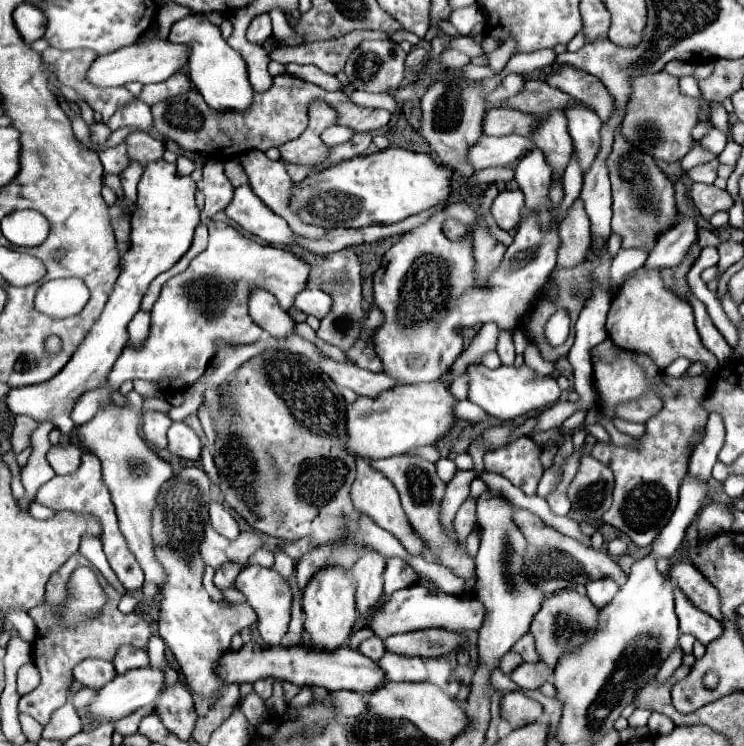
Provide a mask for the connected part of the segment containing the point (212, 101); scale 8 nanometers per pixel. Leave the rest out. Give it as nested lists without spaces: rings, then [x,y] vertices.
[[[202,14],[186,16],[178,20],[168,40],[174,44],[186,44],[188,46],[188,72],[192,84],[198,88],[198,92],[204,96],[206,104],[216,110],[244,110],[252,104],[254,90],[248,84],[248,74],[244,60],[240,52],[228,46],[228,42],[222,38],[220,28],[214,26],[208,18],[202,18]]]

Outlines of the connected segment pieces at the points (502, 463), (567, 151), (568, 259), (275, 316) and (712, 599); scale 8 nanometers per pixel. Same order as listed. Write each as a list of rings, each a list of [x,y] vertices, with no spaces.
[[[524,436],[506,448],[488,452],[484,456],[484,464],[488,472],[506,476],[514,486],[522,488],[526,494],[536,494],[538,480],[544,472],[538,454],[540,450],[534,440]]]
[[[548,112],[540,122],[540,128],[532,134],[534,144],[544,152],[546,162],[552,168],[552,176],[556,176],[556,180],[562,178],[574,152],[566,122],[568,120],[564,112]]]
[[[578,198],[560,224],[560,248],[556,268],[574,268],[586,260],[591,245],[590,220]]]
[[[254,288],[248,298],[248,310],[252,320],[260,328],[264,328],[270,336],[284,338],[292,334],[292,328],[294,328],[292,316],[280,308],[278,300],[268,290]]]
[[[690,562],[674,564],[668,574],[686,592],[686,596],[692,600],[692,604],[696,604],[700,610],[708,612],[710,616],[716,616],[716,620],[724,620],[722,610],[720,610],[718,590]]]

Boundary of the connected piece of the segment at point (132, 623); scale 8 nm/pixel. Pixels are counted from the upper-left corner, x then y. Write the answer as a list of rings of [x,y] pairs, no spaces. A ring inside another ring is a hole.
[[[74,554],[58,572],[52,574],[50,582],[46,584],[46,600],[48,602],[44,602],[44,604],[40,604],[40,608],[32,608],[28,612],[36,620],[36,626],[38,626],[38,636],[34,640],[32,658],[34,658],[34,664],[38,666],[38,670],[40,670],[42,682],[40,682],[40,686],[36,690],[32,690],[30,694],[26,694],[26,696],[20,698],[20,706],[18,706],[20,712],[30,714],[42,726],[48,724],[52,712],[56,712],[58,708],[62,708],[66,704],[68,680],[70,680],[72,668],[78,664],[78,660],[84,660],[84,658],[90,658],[90,656],[112,660],[114,654],[116,654],[116,650],[120,646],[124,646],[124,644],[130,644],[134,648],[146,648],[148,638],[150,638],[150,626],[148,626],[148,622],[142,616],[138,616],[138,614],[122,614],[118,610],[120,598],[122,598],[122,594],[114,586],[110,586],[106,582],[106,578],[82,554]],[[78,566],[88,566],[88,568],[92,568],[96,572],[96,576],[100,578],[100,586],[104,588],[104,592],[108,596],[108,602],[102,608],[100,616],[96,616],[90,622],[84,622],[84,626],[76,626],[74,630],[66,630],[66,628],[62,628],[58,624],[58,614],[62,612],[64,598],[68,596],[68,590],[66,590],[68,578],[72,576],[72,572]]]

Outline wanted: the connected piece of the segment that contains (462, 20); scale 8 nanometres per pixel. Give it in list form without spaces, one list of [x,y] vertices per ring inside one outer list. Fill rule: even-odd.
[[[468,6],[468,8],[460,10],[460,12],[452,12],[450,22],[454,24],[454,28],[458,30],[460,36],[468,36],[470,30],[478,22],[484,22],[484,18],[486,18],[486,14],[484,14],[484,10],[480,6]]]

